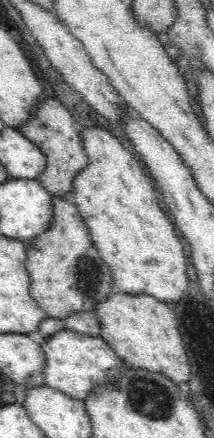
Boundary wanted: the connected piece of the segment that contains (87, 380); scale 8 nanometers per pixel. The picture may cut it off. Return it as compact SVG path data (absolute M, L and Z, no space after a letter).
M68 329L58 331L41 344L44 353L44 383L52 389L69 395L72 399L84 400L98 385L111 385L119 377L123 359L108 346L100 336L90 336Z

